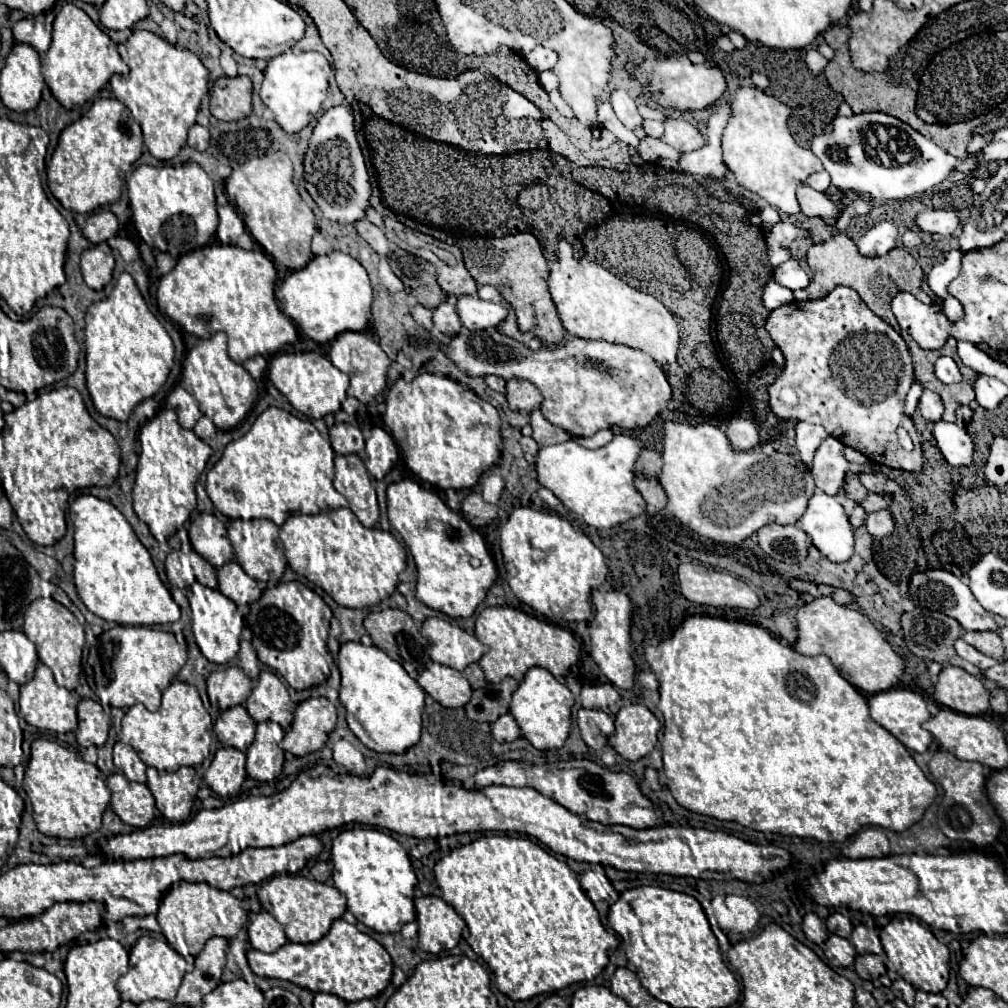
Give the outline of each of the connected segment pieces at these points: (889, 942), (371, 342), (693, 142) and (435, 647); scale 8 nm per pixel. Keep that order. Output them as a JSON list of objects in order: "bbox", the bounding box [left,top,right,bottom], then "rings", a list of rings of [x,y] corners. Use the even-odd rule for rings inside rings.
[{"bbox":[879,915,949,993],"rings":[[[909,915],[891,919],[889,925],[881,929],[880,940],[883,943],[883,953],[879,955],[883,956],[887,976],[892,981],[905,979],[915,989],[927,993],[941,993],[945,989],[949,979],[949,949],[947,945],[939,943],[931,929],[925,927],[919,919]]]},{"bbox":[329,331,391,403],"rings":[[[347,331],[343,335],[339,335],[329,349],[329,359],[331,363],[349,375],[351,379],[351,387],[347,389],[349,397],[359,399],[361,403],[369,403],[375,399],[375,395],[379,395],[385,389],[387,383],[387,367],[391,365],[389,357],[385,355],[385,351],[379,347],[379,343],[367,335],[367,333],[355,333],[355,331]]]},{"bbox":[661,121,705,151],"rings":[[[686,121],[665,122],[664,128],[664,134],[669,134],[669,139],[661,141],[679,151],[697,151],[705,145],[701,133]]]},{"bbox":[421,617,487,671],"rings":[[[431,617],[421,627],[423,637],[429,641],[429,655],[435,663],[463,671],[467,665],[477,663],[487,647],[475,635],[447,623],[445,619]]]}]

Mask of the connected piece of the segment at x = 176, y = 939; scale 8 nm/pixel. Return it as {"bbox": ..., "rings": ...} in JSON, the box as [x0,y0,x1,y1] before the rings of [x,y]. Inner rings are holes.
{"bbox":[156,883,247,957],"rings":[[[175,883],[163,896],[156,917],[168,944],[183,957],[197,957],[209,939],[233,939],[247,927],[247,913],[241,907],[241,901],[207,883]]]}

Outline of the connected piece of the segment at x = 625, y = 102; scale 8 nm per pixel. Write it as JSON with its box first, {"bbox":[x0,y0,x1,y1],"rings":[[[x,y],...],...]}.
{"bbox":[611,89,641,129],"rings":[[[621,89],[611,91],[611,105],[613,105],[615,115],[621,119],[621,123],[627,129],[641,125],[641,115],[637,113],[637,105],[625,91],[621,91]]]}

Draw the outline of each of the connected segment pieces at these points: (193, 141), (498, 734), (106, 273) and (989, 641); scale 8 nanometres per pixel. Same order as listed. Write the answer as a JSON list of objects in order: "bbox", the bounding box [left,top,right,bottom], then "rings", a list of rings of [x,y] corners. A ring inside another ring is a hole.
[{"bbox":[187,125,209,151],"rings":[[[193,125],[189,129],[189,141],[187,145],[195,151],[205,151],[209,147],[209,129],[201,125]]]},{"bbox":[491,713,521,743],"rings":[[[507,713],[507,715],[501,715],[495,723],[493,723],[493,729],[491,729],[495,741],[499,743],[509,743],[509,741],[515,741],[521,737],[521,729],[519,725],[515,723],[515,719]]]},{"bbox":[81,243,115,291],"rings":[[[107,243],[91,245],[81,255],[83,279],[95,291],[101,291],[111,281],[113,265],[115,265],[113,251],[111,251],[111,247]]]},{"bbox":[963,631,1003,659],"rings":[[[971,631],[971,633],[965,633],[963,639],[991,659],[1003,657],[1003,641],[995,631]]]}]

